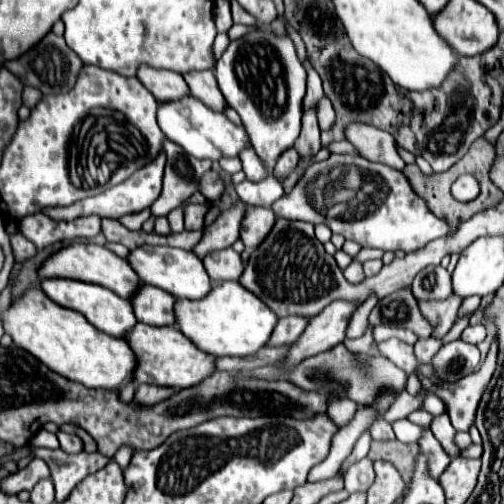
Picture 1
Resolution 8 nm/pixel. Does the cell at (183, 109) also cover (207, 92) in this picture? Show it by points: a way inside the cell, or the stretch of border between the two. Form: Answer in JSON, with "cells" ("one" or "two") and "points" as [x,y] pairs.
{"cells":"two","points":[[191,95],[194,96],[194,98],[201,100],[209,109],[212,109],[214,112],[219,112],[221,115],[226,114]]}

